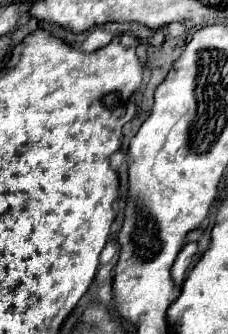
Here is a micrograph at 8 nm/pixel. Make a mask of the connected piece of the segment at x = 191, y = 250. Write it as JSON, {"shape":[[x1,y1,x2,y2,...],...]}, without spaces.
{"shape":[[189,242,189,244,185,244,185,248,179,252,177,260,173,262,173,266,171,266,171,278,173,278,173,282,177,286,181,286,181,282,185,280,185,272,189,268,191,258,193,258,195,252,197,252,197,244,195,242]]}

